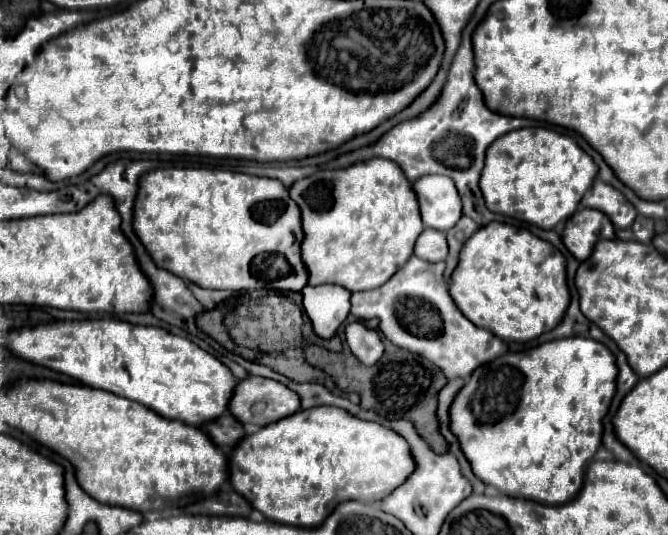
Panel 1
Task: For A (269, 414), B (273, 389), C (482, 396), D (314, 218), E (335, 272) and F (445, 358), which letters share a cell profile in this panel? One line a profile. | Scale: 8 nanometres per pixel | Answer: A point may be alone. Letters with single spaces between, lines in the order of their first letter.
A B
C
D E
F

